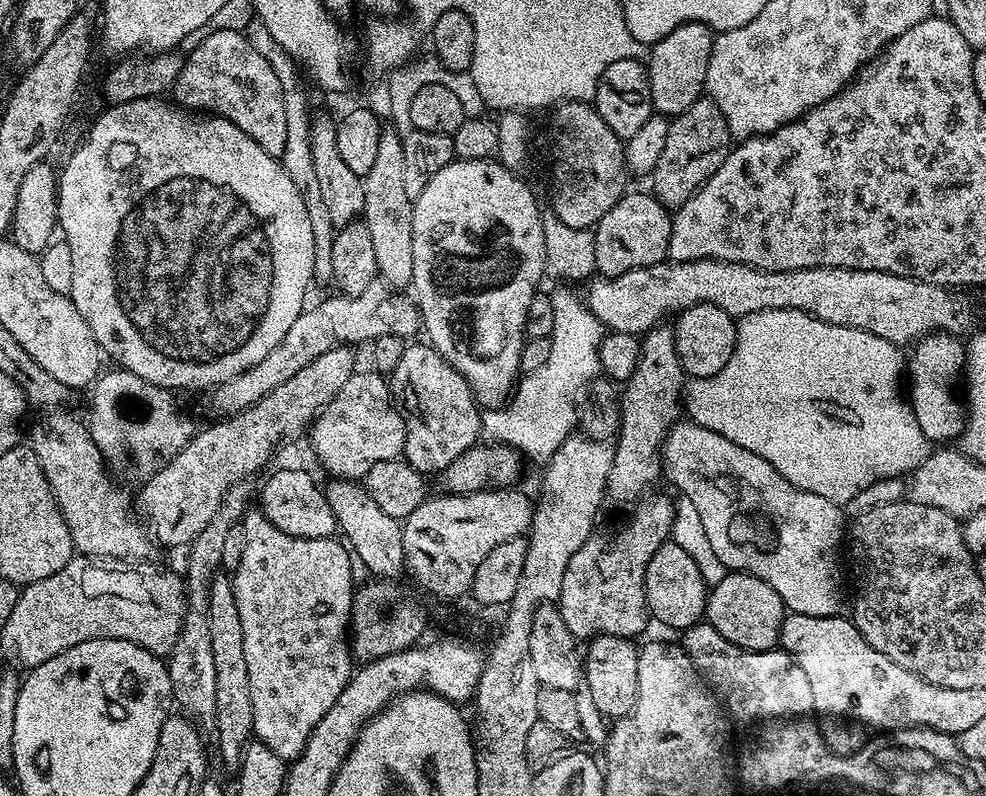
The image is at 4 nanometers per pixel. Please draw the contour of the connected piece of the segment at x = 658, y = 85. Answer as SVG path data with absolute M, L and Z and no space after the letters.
M690 22L670 30L670 34L651 45L646 67L650 78L652 107L659 115L669 118L681 116L705 95L706 66L710 66L713 39L712 29L698 22Z

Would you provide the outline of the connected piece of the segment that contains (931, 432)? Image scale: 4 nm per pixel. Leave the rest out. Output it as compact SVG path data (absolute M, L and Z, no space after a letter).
M932 332L921 337L911 349L908 401L923 436L934 444L955 441L952 439L957 439L966 427L966 410L961 401L955 400L953 388L967 363L965 343L959 340L953 333Z

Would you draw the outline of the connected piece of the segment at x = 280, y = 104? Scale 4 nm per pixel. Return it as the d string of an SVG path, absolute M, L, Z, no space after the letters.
M220 28L217 32L209 31L204 41L189 54L180 65L180 73L178 78L174 81L170 88L170 96L175 103L182 108L187 108L191 111L201 114L211 114L214 116L221 116L230 122L234 122L234 126L238 126L238 130L242 130L246 134L250 134L250 138L254 138L254 142L258 142L258 146L262 146L262 150L266 150L266 154L275 156L277 158L283 157L286 150L286 102L282 94L282 86L278 82L278 74L274 74L274 66L270 66L270 62L266 62L266 58L262 58L262 54L258 54L258 50L250 43L247 35L243 31L235 32L232 28Z

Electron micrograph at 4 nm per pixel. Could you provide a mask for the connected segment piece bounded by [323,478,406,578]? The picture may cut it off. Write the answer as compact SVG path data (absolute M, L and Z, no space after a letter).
M332 478L329 481L328 484L325 483L323 491L336 515L337 529L342 533L342 536L344 532L343 539L346 541L351 555L359 563L361 560L373 572L371 574L373 577L393 578L392 576L398 575L399 572L403 573L406 565L404 563L404 530L401 521L390 518L390 514L384 513L382 506L378 506L378 502L374 502L374 498L370 496L367 488L363 485L343 478Z

